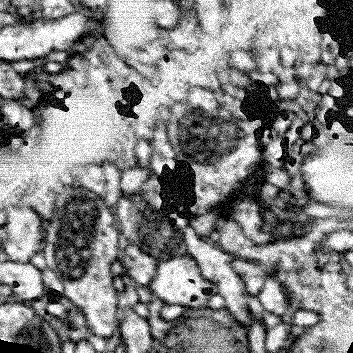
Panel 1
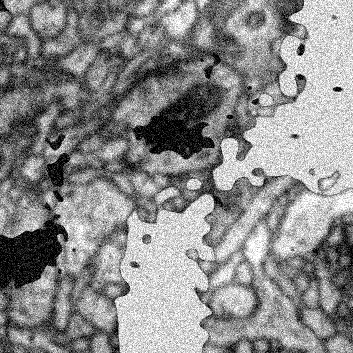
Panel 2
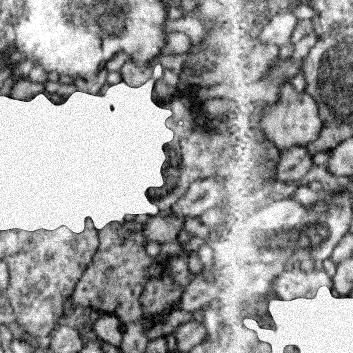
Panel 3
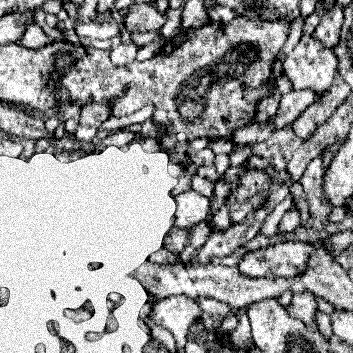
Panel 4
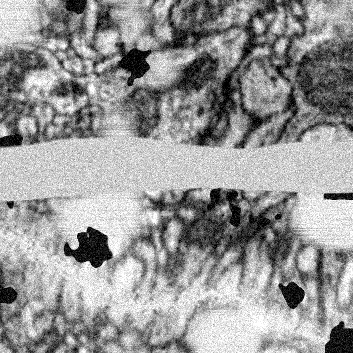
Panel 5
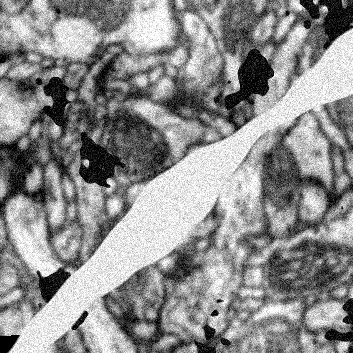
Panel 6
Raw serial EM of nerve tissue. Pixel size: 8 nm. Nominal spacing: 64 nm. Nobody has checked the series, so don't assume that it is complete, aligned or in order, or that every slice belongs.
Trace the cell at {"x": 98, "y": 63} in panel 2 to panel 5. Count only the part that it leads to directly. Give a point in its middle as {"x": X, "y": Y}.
{"x": 108, "y": 43}

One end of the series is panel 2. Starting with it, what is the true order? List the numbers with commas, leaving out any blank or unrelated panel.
2, 4, 5, 3, 1, 6

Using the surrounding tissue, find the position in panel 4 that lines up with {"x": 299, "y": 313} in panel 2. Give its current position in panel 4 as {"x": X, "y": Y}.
{"x": 340, "y": 267}

